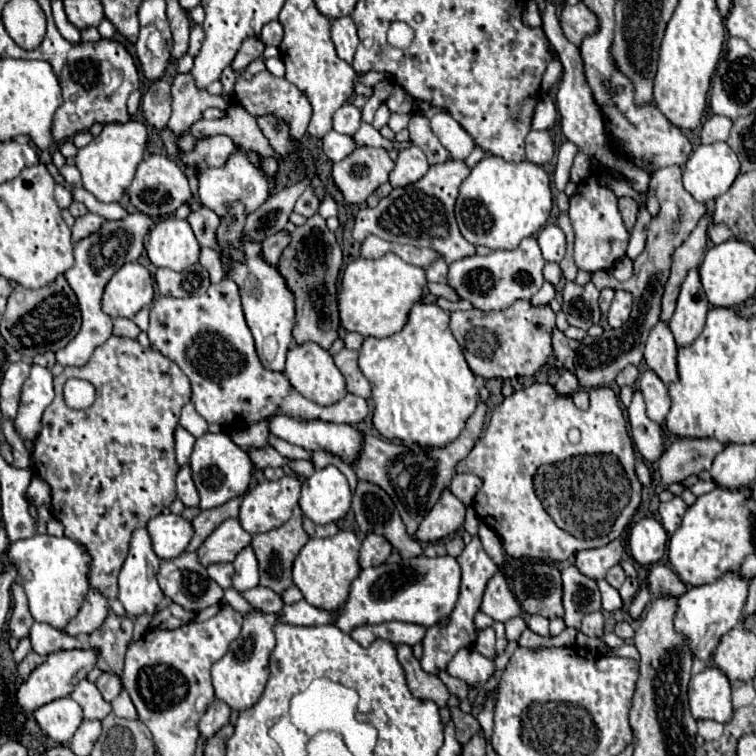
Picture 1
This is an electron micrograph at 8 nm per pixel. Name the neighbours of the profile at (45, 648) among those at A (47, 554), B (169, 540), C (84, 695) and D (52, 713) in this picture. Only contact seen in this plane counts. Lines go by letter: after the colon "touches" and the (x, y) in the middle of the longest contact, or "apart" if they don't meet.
A: touches (50, 625)
B: apart
C: apart
D: apart

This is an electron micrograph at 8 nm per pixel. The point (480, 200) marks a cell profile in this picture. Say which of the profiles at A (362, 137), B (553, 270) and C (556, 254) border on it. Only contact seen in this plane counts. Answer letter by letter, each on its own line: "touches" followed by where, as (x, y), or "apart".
A: apart
B: apart
C: touches (542, 227)

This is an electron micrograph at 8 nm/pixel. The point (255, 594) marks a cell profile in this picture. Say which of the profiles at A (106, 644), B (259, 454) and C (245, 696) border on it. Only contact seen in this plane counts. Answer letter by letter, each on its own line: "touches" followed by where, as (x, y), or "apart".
A: apart
B: apart
C: touches (263, 612)

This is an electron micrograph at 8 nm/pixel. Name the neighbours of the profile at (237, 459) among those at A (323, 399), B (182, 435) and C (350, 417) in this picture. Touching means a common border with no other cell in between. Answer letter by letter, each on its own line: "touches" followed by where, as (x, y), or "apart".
A: apart
B: touches (191, 451)
C: touches (218, 432)

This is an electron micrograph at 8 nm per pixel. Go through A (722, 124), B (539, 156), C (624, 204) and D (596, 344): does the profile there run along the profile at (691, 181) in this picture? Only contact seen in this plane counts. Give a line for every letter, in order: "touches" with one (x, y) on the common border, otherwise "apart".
A: touches (711, 143)
B: apart
C: apart
D: touches (688, 191)

